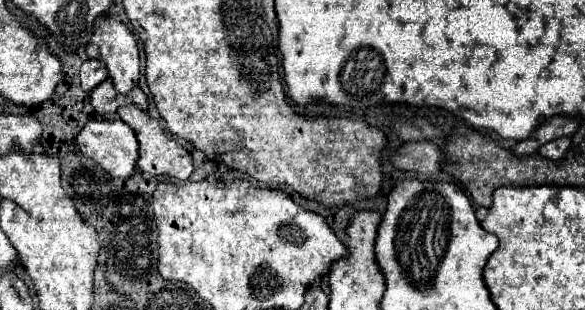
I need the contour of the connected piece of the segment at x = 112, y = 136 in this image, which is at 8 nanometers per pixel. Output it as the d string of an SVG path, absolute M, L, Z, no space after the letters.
M103 119L103 121L89 121L81 131L79 135L75 137L75 143L79 145L81 153L89 155L95 163L99 163L109 175L113 177L131 177L133 171L135 171L135 163L137 163L137 149L139 149L139 143L137 143L137 137L133 133L133 129L123 123L121 119Z

